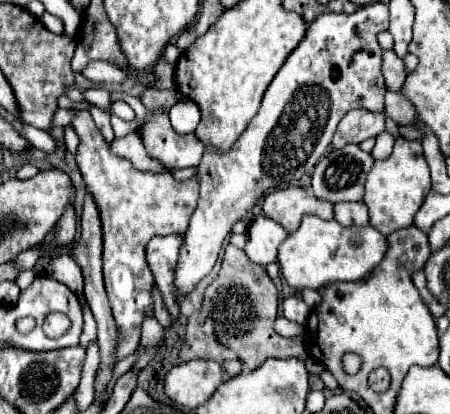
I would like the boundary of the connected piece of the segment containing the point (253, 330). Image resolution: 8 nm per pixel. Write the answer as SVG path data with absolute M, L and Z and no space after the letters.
M228 245L224 251L220 273L204 291L200 315L202 319L212 321L218 343L222 347L232 349L248 371L260 367L260 363L264 363L264 359L268 357L278 359L308 357L304 336L286 338L274 331L276 307L278 307L278 291L272 279L268 277L266 269L262 265L254 265L242 249Z

